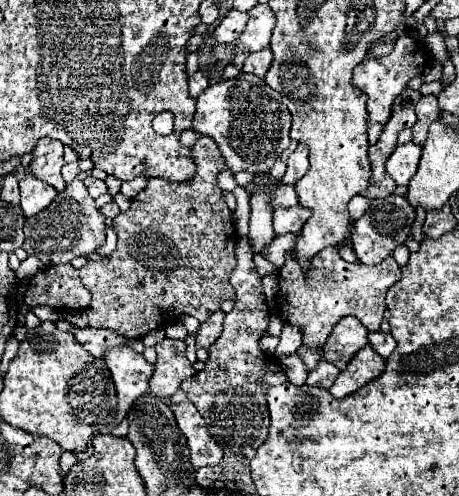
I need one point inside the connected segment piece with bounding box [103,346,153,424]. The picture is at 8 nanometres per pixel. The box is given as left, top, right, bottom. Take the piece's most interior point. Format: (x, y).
(130, 371)

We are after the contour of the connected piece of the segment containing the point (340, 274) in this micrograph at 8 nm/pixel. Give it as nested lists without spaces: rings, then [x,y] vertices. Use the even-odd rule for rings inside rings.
[[[329,246],[311,260],[309,276],[305,276],[299,262],[295,262],[293,254],[289,254],[285,266],[279,272],[277,306],[289,324],[303,330],[303,344],[321,348],[343,316],[355,316],[367,330],[379,332],[385,312],[385,294],[399,278],[401,268],[393,256],[375,266],[349,264],[339,256],[335,246]]]

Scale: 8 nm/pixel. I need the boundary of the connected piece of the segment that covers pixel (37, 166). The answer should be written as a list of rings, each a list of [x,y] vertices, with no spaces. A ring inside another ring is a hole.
[[[43,138],[39,142],[39,146],[35,146],[35,150],[33,150],[33,160],[31,160],[29,168],[31,168],[33,176],[51,184],[57,192],[63,192],[65,190],[65,180],[61,176],[63,164],[65,164],[63,144]]]

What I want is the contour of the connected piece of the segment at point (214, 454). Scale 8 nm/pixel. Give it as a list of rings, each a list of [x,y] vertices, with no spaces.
[[[183,400],[179,404],[169,404],[169,408],[173,410],[177,424],[179,424],[179,430],[185,436],[191,466],[197,470],[197,468],[203,468],[203,466],[219,464],[221,458],[223,458],[223,450],[209,436],[207,424],[205,424],[203,416],[197,412],[197,408],[193,406],[193,402]]]

